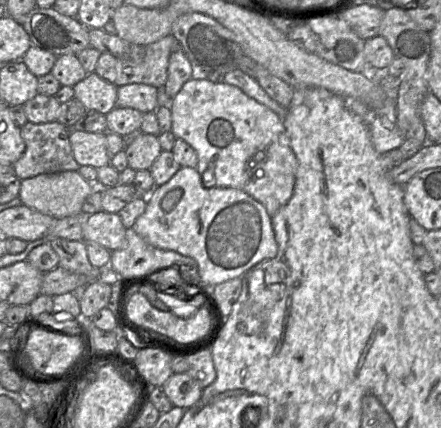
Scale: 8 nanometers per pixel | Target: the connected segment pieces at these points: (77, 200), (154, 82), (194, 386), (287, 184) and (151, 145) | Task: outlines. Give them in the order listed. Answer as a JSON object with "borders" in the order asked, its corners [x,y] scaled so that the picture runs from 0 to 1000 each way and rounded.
{"borders":[[[[172,397],[88,407],[48,421],[41,460],[50,477],[120,509],[186,502],[195,463],[213,446],[213,430]]],[[[383,79],[329,107],[322,138],[272,138],[249,124],[229,121],[215,171],[265,203],[322,194],[370,208],[381,182],[383,136],[408,112],[404,93]]],[[[392,871],[365,907],[392,949],[415,956],[444,944],[460,911],[426,871]]],[[[463,178],[429,185],[385,236],[388,306],[429,334],[449,364],[447,400],[467,437],[544,442],[587,470],[617,507],[662,460],[673,369],[649,311],[642,280],[605,248],[565,227],[542,203],[510,192],[483,194]]],[[[322,308],[293,341],[281,346],[290,388],[304,397],[340,395],[367,355],[358,315]]]]}

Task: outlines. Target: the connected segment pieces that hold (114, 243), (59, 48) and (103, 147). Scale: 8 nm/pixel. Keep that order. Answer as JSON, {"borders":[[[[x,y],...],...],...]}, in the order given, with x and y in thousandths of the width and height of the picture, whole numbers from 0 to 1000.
{"borders":[[[[231,491],[188,509],[186,561],[261,586],[283,575],[286,537],[268,498]]],[[[79,16],[63,33],[34,44],[59,72],[73,107],[104,117],[125,131],[177,126],[204,105],[200,68],[172,42],[147,37],[125,21]]],[[[159,304],[166,364],[181,388],[227,393],[249,383],[238,308]]]]}

